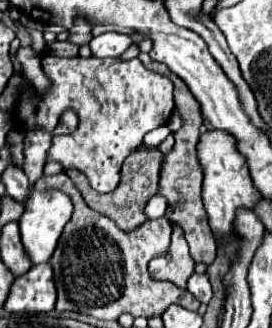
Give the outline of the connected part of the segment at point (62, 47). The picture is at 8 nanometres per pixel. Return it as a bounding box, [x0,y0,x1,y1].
[46,42,78,54]

